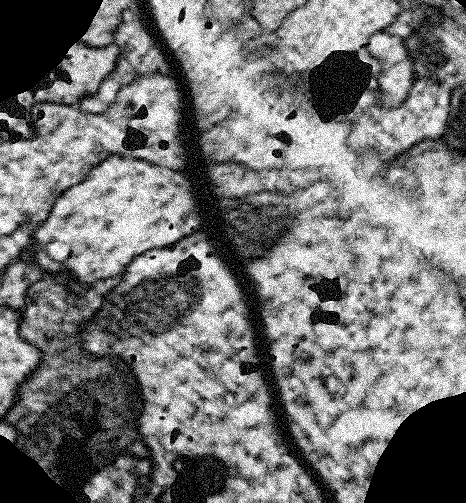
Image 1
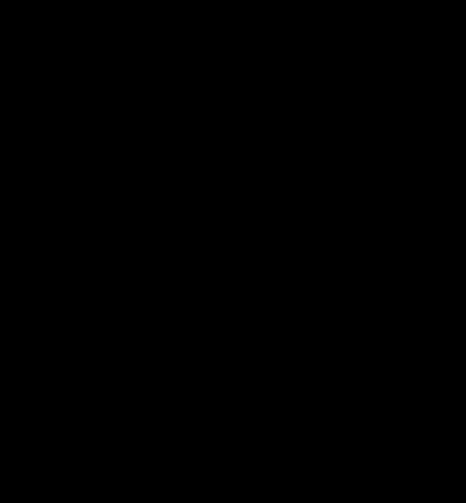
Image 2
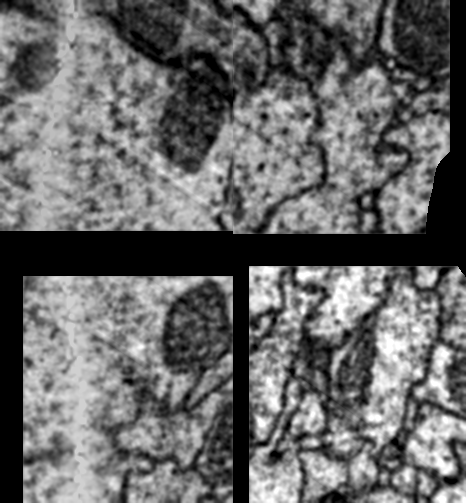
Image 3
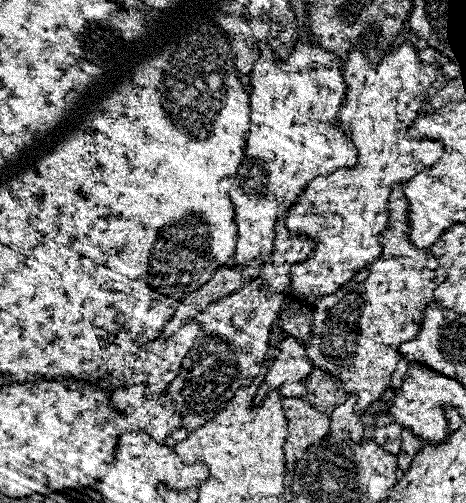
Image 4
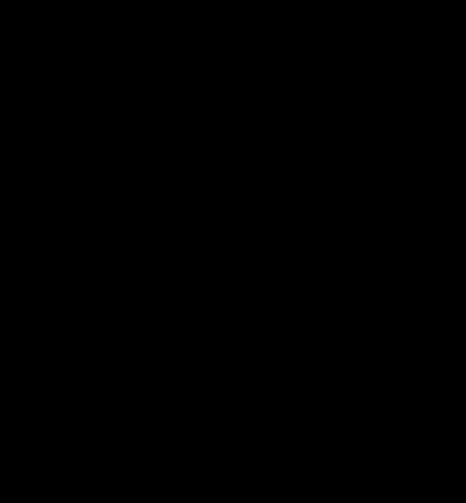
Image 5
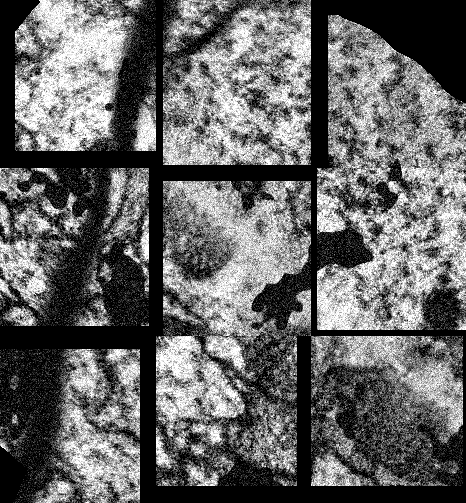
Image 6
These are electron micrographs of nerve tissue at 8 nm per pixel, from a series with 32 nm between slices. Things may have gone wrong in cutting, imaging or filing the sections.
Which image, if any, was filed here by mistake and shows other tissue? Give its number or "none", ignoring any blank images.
none

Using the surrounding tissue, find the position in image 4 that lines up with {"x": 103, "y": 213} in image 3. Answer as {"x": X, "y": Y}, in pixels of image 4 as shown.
{"x": 108, "y": 172}

